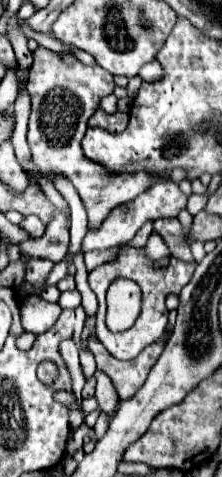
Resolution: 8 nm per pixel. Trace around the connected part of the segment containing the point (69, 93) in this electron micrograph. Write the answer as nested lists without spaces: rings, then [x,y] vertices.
[[[38,46],[34,52],[34,62],[28,76],[28,94],[32,102],[30,122],[28,122],[28,144],[32,148],[32,160],[44,174],[52,180],[52,170],[60,170],[64,176],[72,176],[72,184],[87,210],[88,224],[100,226],[102,220],[118,204],[134,200],[146,188],[154,184],[150,174],[138,172],[132,176],[108,174],[104,166],[84,158],[80,140],[84,138],[88,118],[98,110],[100,100],[114,92],[114,76],[100,66],[84,66],[82,62],[66,64],[58,54]]]

